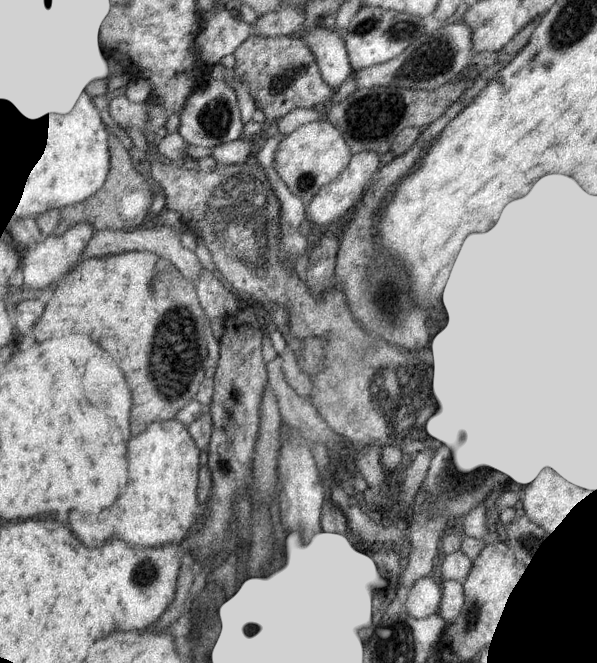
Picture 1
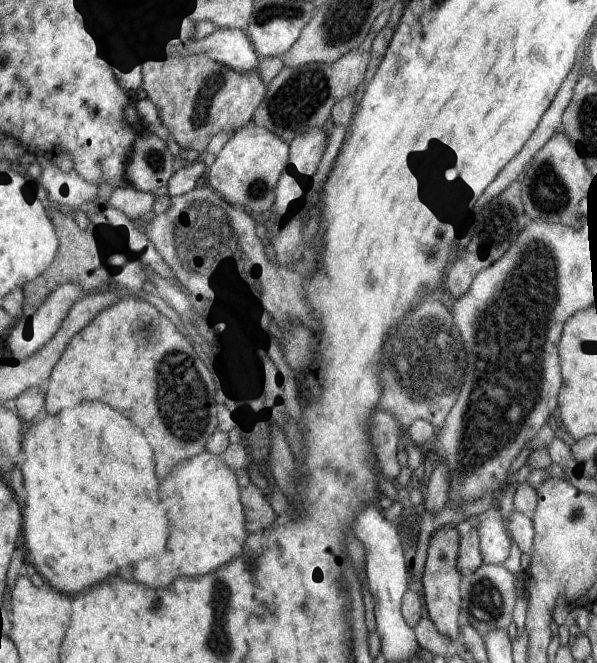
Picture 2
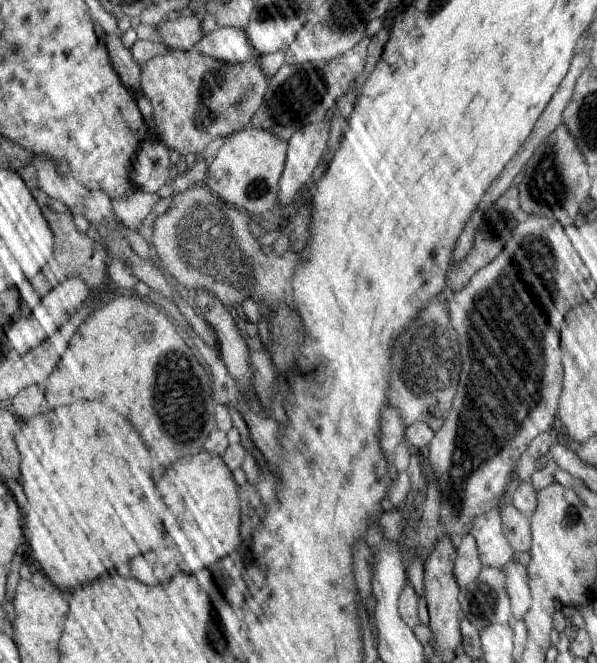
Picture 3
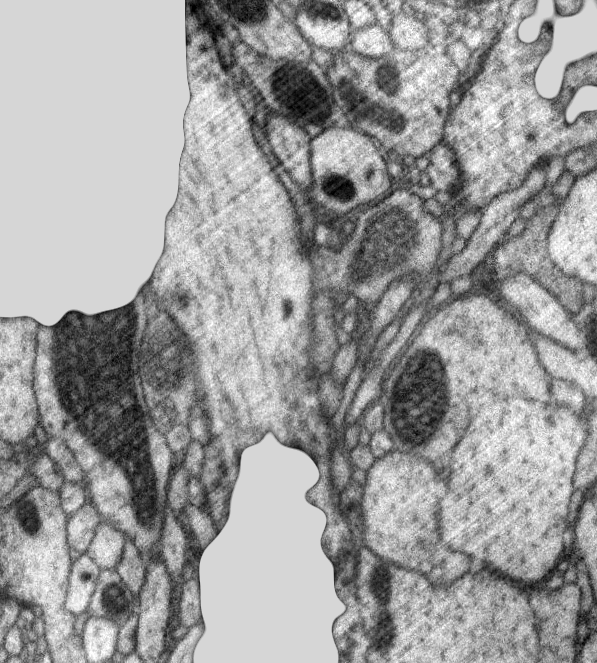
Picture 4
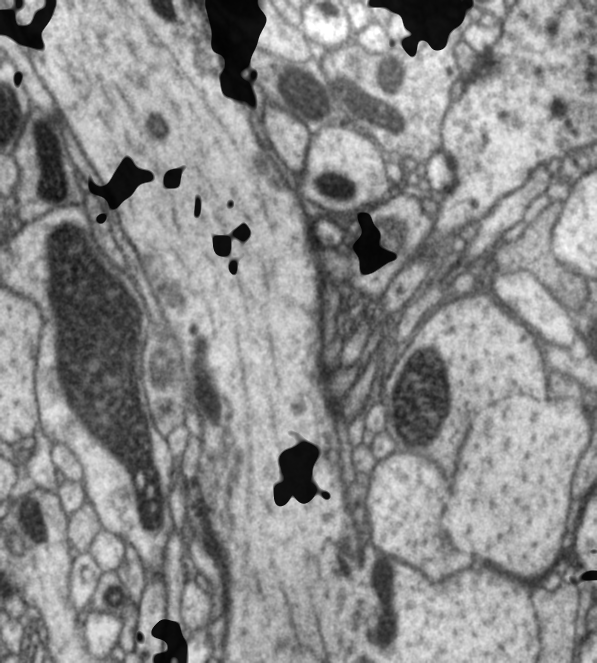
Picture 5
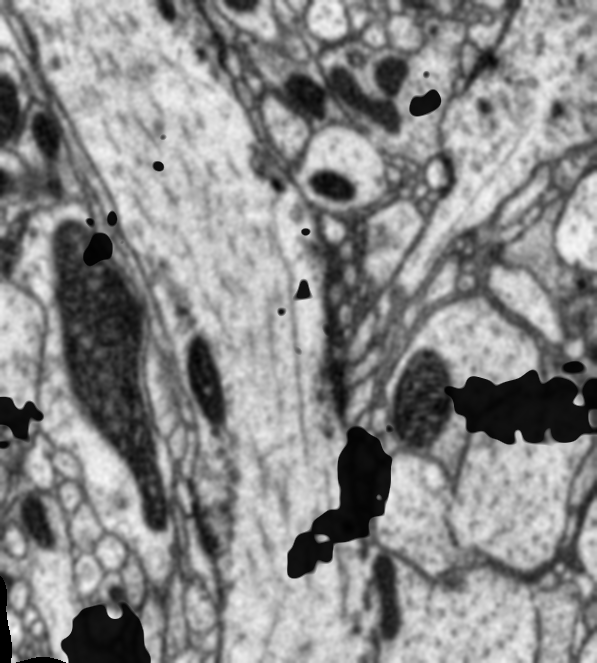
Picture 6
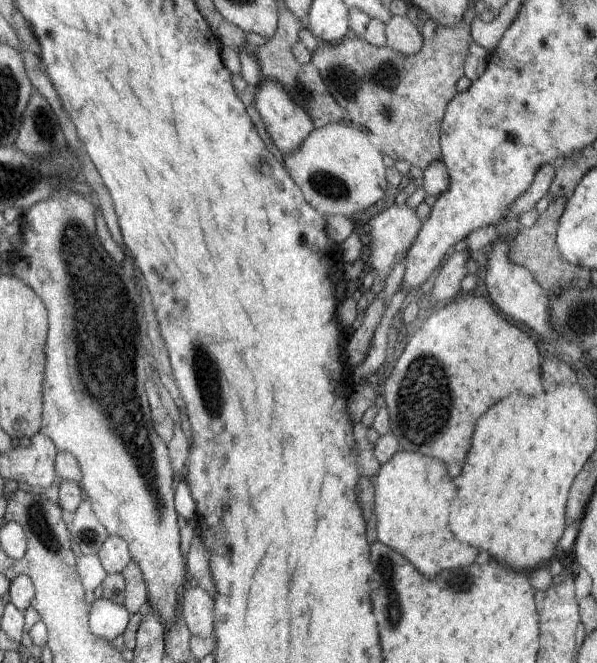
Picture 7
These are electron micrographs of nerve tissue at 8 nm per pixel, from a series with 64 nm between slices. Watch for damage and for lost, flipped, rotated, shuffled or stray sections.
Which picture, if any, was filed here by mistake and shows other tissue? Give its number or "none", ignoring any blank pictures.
none

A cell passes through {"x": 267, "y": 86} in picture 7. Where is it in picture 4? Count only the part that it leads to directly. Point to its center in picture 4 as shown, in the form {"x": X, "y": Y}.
{"x": 291, "y": 145}

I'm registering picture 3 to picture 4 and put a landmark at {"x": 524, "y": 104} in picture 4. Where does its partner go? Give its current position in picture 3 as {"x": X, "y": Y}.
{"x": 72, "y": 104}

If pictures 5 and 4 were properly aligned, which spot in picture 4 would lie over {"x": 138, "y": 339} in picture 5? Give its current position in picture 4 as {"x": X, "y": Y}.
{"x": 138, "y": 339}

